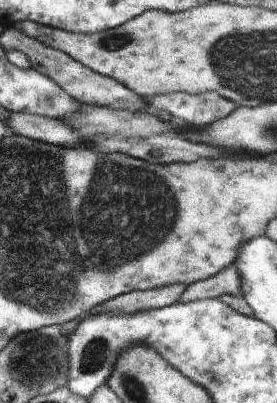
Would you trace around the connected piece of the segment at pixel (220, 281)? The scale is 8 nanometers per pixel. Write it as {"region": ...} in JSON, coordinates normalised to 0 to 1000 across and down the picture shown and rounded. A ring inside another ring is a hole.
{"region":[[[845,658],[794,672],[773,687],[671,710],[643,749],[715,747],[744,739],[794,739],[801,732],[877,734],[866,687]]]}

